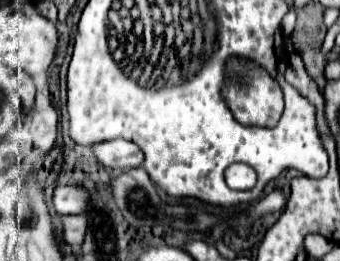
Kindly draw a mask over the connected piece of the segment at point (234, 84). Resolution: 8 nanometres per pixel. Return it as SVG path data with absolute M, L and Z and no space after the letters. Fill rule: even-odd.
M231 56L227 60L225 74L223 100L227 102L233 118L245 126L275 127L282 116L284 101L278 82L269 76L269 72L251 60Z

